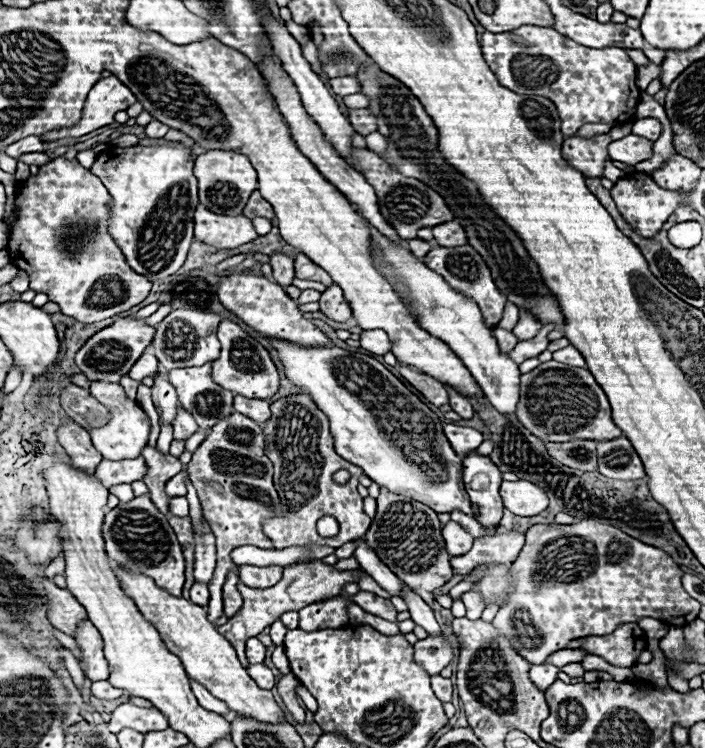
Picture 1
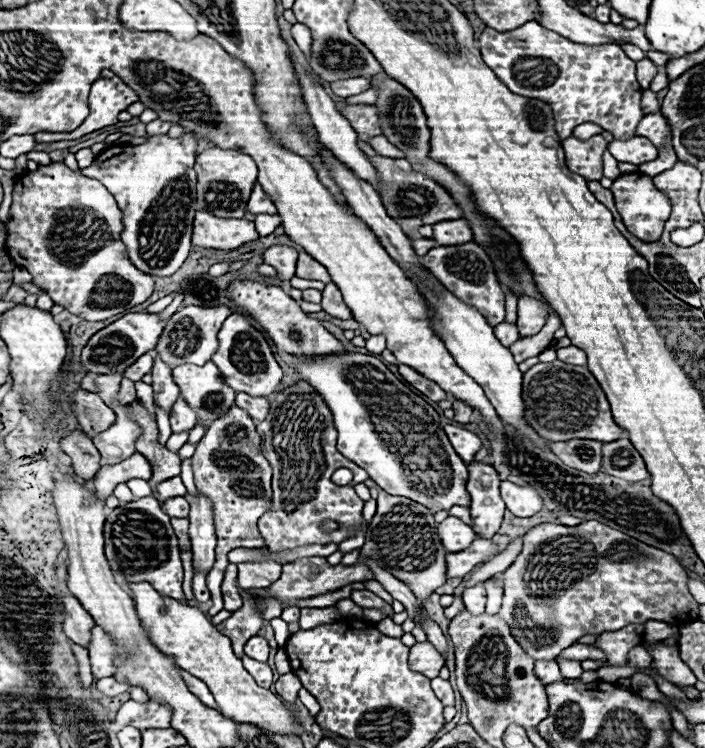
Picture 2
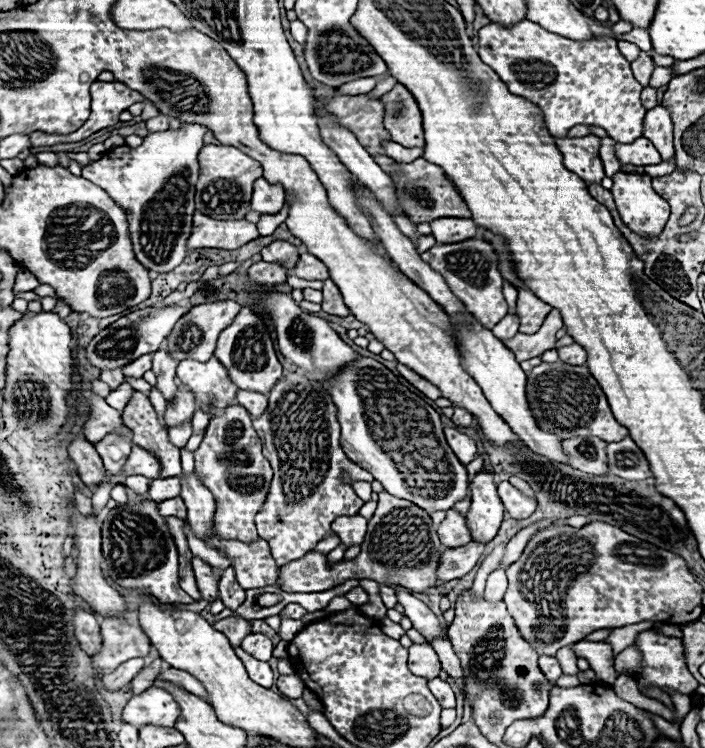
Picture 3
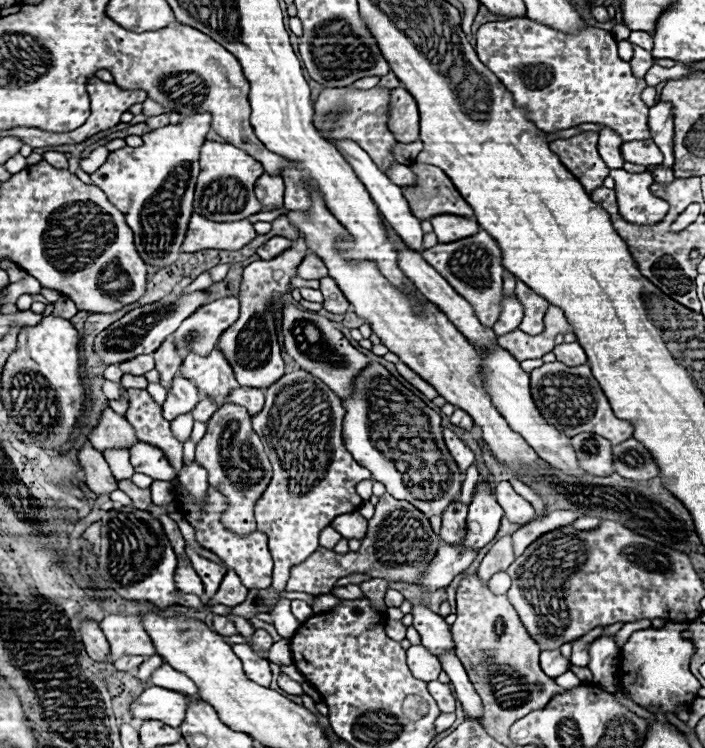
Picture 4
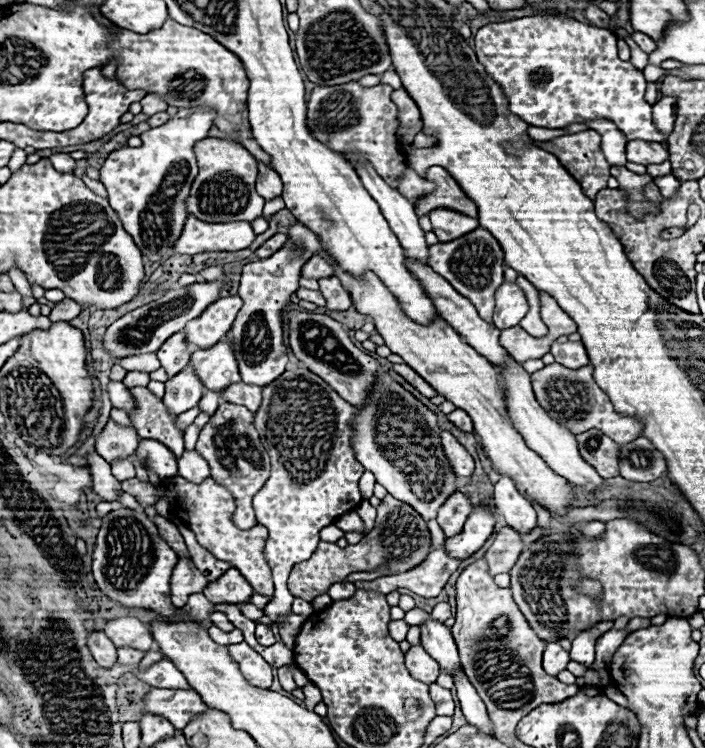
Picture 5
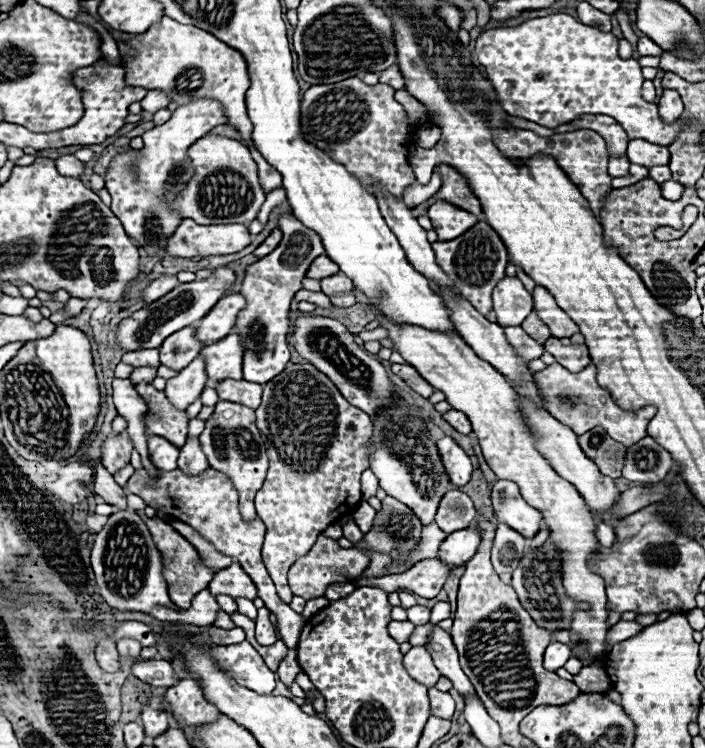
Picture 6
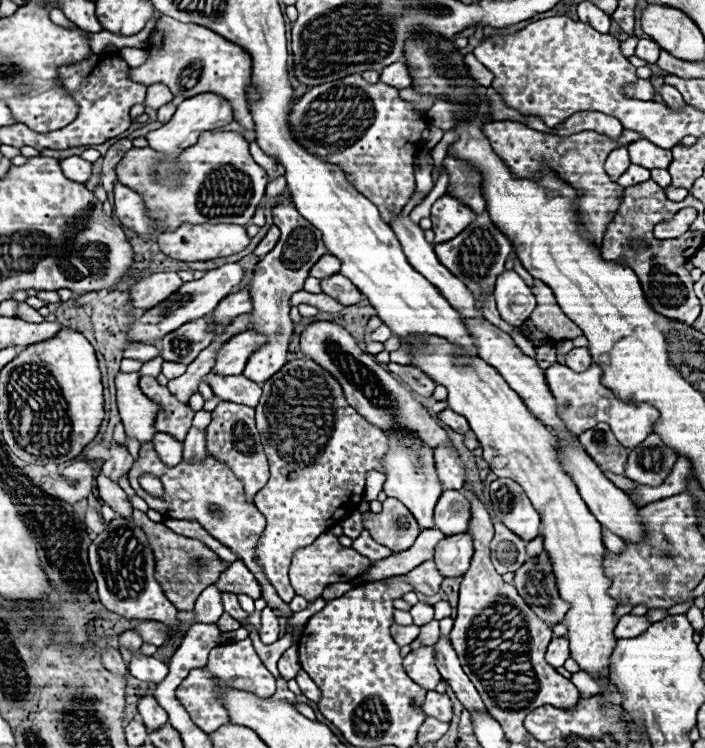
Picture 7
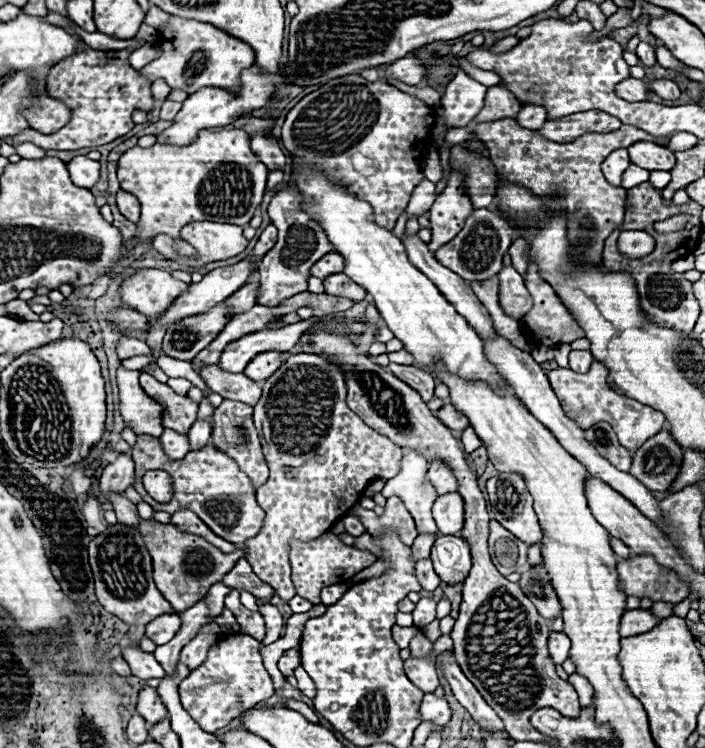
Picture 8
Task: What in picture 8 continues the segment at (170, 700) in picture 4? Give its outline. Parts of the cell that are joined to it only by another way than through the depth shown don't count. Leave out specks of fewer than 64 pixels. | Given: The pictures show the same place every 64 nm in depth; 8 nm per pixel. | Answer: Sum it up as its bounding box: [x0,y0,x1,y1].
[180,634,274,732]

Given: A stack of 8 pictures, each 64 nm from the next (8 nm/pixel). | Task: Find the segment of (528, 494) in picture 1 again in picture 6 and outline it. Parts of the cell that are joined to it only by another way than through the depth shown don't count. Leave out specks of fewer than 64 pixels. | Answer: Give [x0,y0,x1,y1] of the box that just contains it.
[492,480,542,538]

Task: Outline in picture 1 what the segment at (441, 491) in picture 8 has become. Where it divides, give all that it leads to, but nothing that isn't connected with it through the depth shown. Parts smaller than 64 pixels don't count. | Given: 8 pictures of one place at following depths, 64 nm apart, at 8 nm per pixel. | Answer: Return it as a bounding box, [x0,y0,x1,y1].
[444,424,484,458]

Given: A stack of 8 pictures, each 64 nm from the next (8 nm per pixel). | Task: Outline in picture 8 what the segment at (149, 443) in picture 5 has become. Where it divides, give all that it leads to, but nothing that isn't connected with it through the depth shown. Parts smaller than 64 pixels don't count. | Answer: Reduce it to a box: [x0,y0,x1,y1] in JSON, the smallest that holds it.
[160,430,188,458]

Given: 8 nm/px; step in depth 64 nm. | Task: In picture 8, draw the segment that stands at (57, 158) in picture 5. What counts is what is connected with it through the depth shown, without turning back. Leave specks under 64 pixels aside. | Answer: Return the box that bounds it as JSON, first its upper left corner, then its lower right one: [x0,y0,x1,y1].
[66,156,100,190]

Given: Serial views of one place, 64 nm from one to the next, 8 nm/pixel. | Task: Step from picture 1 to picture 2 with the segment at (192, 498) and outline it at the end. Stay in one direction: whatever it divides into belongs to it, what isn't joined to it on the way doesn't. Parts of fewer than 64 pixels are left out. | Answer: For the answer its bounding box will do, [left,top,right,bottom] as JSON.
[180,458,196,494]

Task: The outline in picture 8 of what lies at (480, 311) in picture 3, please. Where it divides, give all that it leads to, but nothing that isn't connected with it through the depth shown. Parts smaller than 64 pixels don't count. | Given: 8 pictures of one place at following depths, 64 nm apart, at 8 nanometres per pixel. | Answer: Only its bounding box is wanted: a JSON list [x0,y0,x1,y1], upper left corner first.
[436,208,514,282]

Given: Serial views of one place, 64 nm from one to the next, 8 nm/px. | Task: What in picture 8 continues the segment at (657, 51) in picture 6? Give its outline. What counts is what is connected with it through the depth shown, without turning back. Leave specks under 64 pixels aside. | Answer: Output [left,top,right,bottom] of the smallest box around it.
[636,42,656,68]

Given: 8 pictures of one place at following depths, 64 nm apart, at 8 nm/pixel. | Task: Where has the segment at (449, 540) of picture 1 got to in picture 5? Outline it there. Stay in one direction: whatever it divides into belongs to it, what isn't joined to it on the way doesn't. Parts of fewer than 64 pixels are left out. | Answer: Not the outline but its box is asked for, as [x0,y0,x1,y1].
[436,492,472,538]

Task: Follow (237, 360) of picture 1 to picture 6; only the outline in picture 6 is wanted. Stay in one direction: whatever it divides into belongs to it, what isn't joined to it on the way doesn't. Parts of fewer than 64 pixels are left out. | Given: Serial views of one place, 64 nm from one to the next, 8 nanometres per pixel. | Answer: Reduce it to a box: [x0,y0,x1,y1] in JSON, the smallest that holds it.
[236,214,324,384]

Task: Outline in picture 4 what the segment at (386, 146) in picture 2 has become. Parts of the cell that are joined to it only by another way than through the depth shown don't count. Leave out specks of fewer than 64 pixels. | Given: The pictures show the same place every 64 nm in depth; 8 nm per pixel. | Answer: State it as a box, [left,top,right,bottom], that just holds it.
[392,140,422,166]

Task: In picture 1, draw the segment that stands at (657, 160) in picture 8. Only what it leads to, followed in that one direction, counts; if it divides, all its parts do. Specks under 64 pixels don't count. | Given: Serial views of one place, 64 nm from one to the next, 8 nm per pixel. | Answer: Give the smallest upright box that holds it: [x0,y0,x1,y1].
[608,134,654,166]

